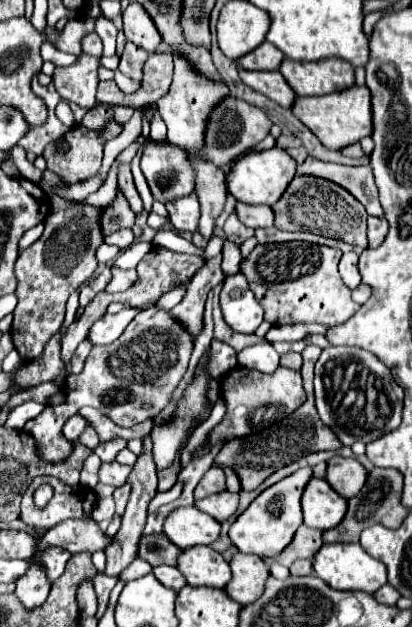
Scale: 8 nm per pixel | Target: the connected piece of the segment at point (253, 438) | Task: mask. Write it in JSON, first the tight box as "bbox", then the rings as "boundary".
{"bbox":[213,346,341,492],"boundary":[[[307,346],[303,350],[303,368],[301,368],[301,376],[303,376],[303,387],[306,392],[307,402],[303,406],[299,406],[293,414],[289,414],[285,420],[273,424],[267,430],[243,436],[243,438],[231,438],[223,444],[223,448],[219,450],[217,458],[213,460],[213,466],[219,468],[233,468],[235,474],[241,480],[241,490],[249,492],[255,490],[267,476],[271,476],[275,470],[307,456],[319,450],[339,450],[341,444],[337,440],[337,436],[331,432],[331,428],[327,428],[317,414],[314,398],[314,367],[317,358],[321,354],[321,348],[317,346]]]}

